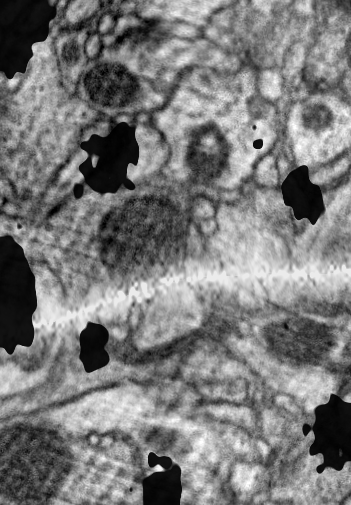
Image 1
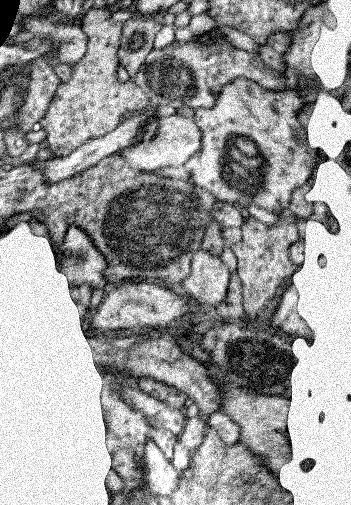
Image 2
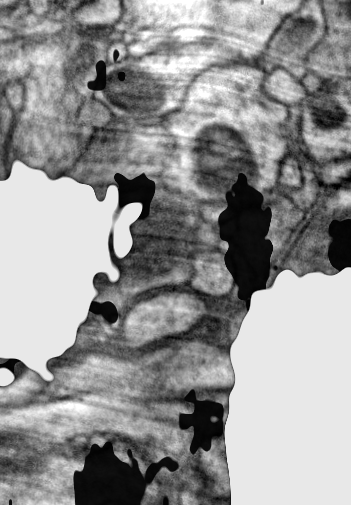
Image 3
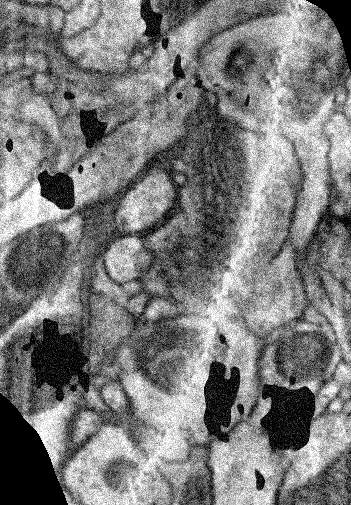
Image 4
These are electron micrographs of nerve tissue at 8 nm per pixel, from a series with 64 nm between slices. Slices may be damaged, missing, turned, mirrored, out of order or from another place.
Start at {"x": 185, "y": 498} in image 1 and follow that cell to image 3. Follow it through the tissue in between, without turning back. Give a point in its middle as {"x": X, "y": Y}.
{"x": 191, "y": 502}

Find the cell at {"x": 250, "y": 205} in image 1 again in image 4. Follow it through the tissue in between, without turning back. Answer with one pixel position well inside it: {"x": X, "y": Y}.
{"x": 108, "y": 324}

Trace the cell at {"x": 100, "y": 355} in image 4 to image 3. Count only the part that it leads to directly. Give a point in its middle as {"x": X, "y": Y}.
{"x": 290, "y": 220}

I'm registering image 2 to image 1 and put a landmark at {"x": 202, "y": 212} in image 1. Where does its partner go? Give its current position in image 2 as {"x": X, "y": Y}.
{"x": 229, "y": 216}

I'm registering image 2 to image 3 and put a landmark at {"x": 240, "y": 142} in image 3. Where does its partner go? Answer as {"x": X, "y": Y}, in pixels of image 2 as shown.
{"x": 262, "y": 157}

